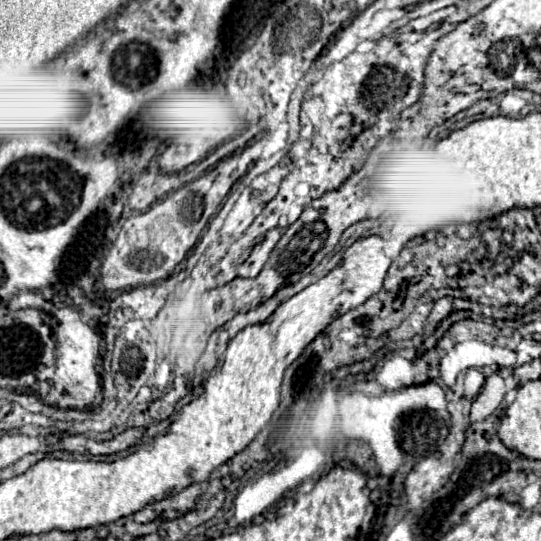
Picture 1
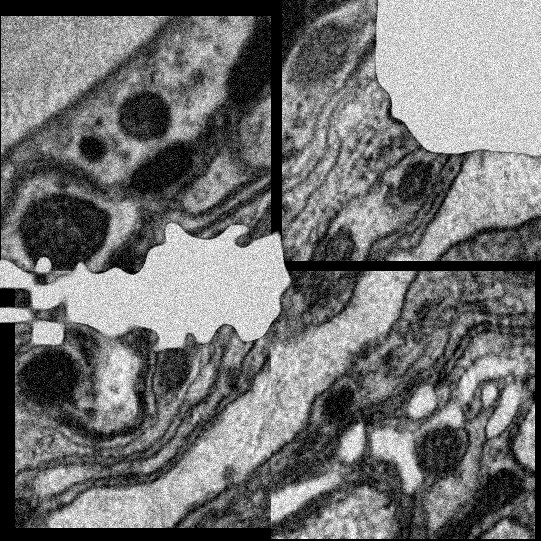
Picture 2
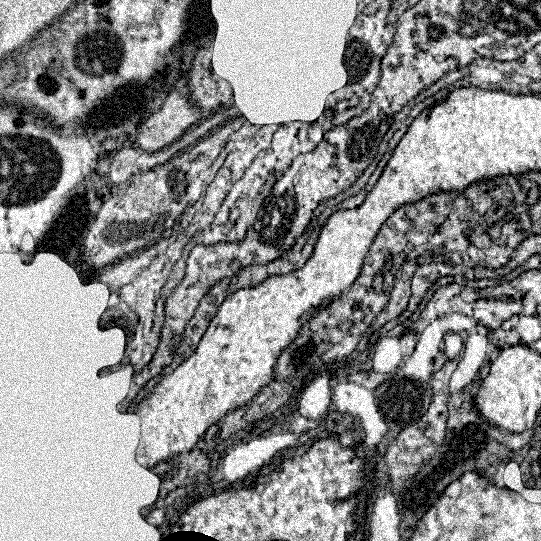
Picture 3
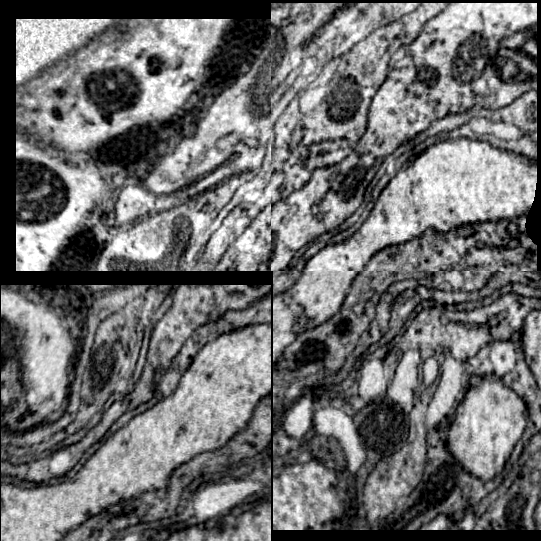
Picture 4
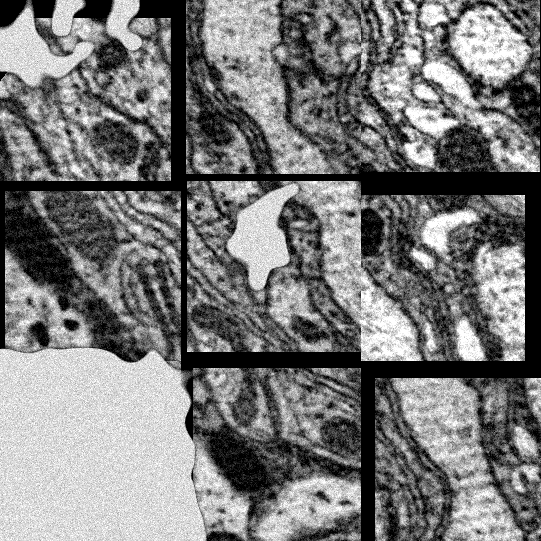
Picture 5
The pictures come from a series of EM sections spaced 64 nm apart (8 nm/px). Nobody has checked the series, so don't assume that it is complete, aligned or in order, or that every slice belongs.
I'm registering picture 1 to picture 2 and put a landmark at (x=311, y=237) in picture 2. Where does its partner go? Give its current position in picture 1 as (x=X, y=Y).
(x=280, y=222)

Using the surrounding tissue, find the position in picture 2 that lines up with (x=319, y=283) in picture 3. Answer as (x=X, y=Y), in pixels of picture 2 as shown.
(x=355, y=329)

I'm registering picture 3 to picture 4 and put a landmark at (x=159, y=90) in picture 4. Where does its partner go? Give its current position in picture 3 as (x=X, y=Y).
(x=140, y=48)

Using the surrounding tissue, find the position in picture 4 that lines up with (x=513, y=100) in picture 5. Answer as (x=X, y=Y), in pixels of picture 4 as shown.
(x=441, y=467)

